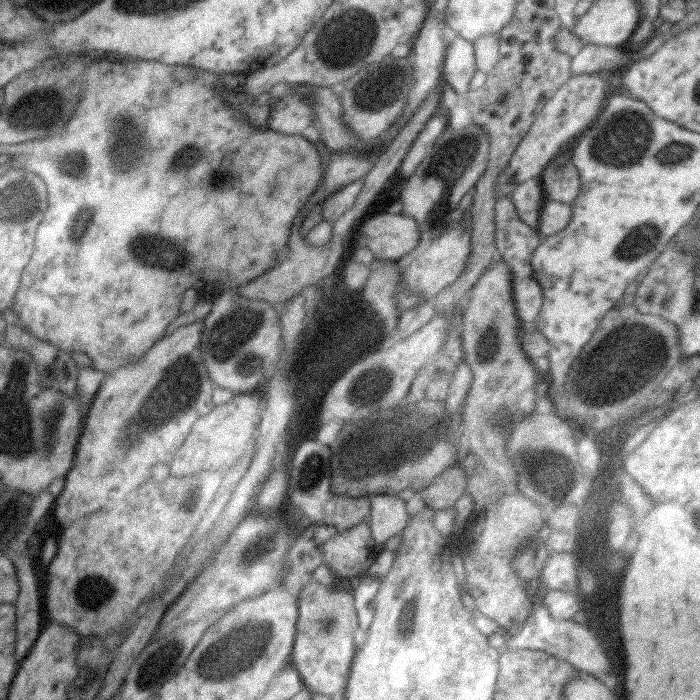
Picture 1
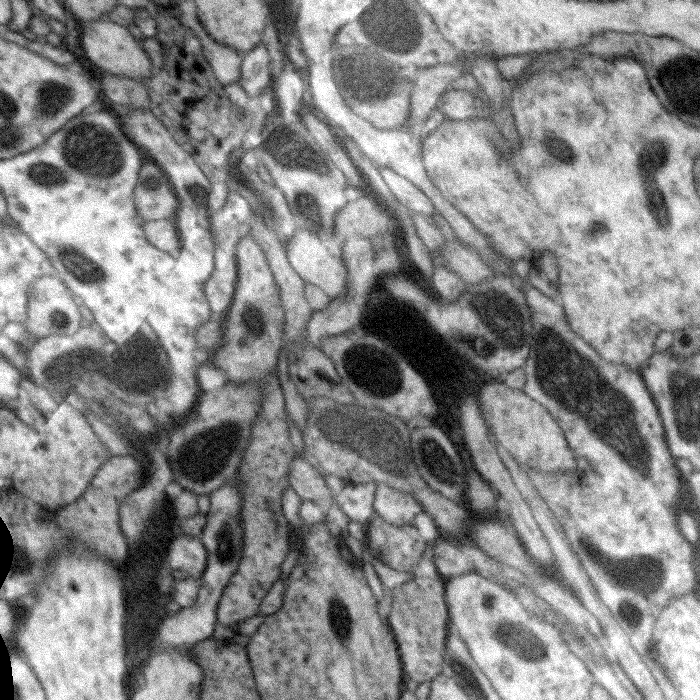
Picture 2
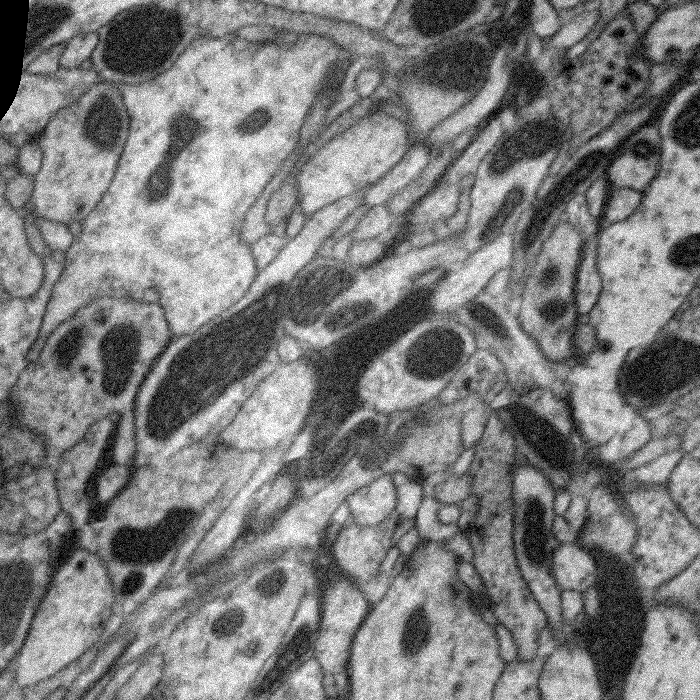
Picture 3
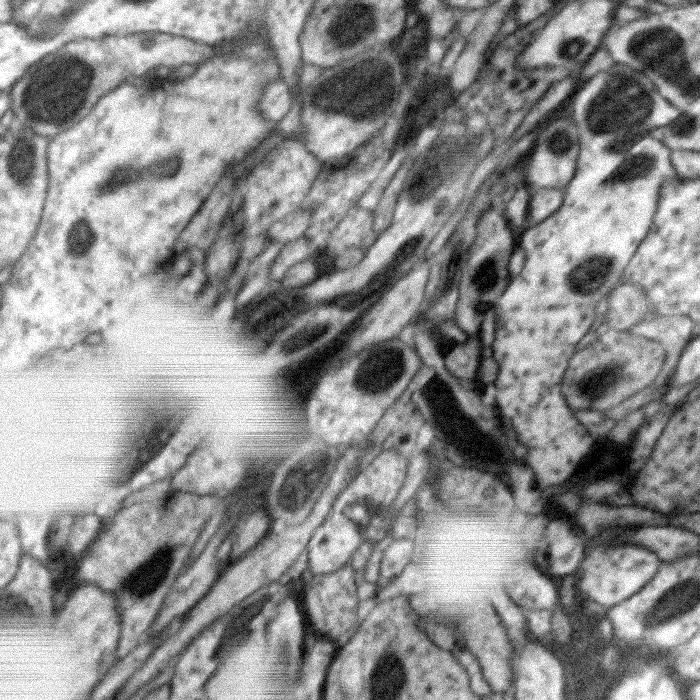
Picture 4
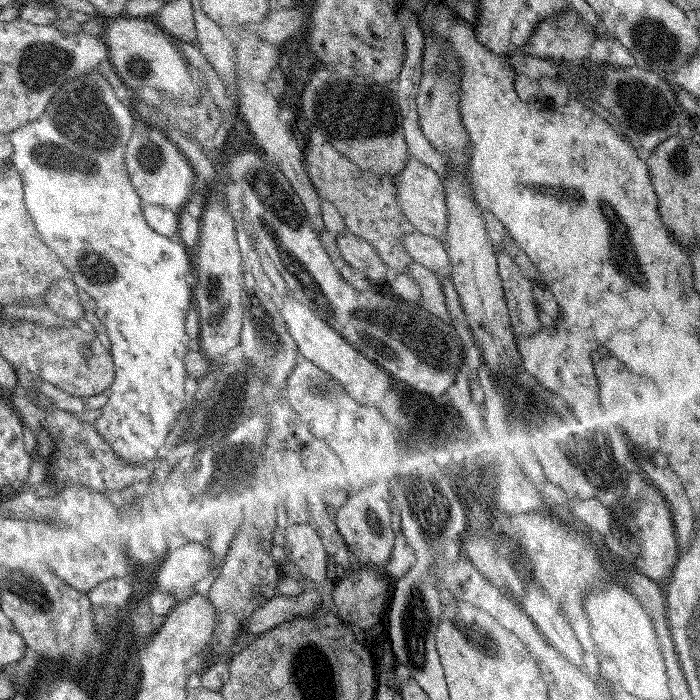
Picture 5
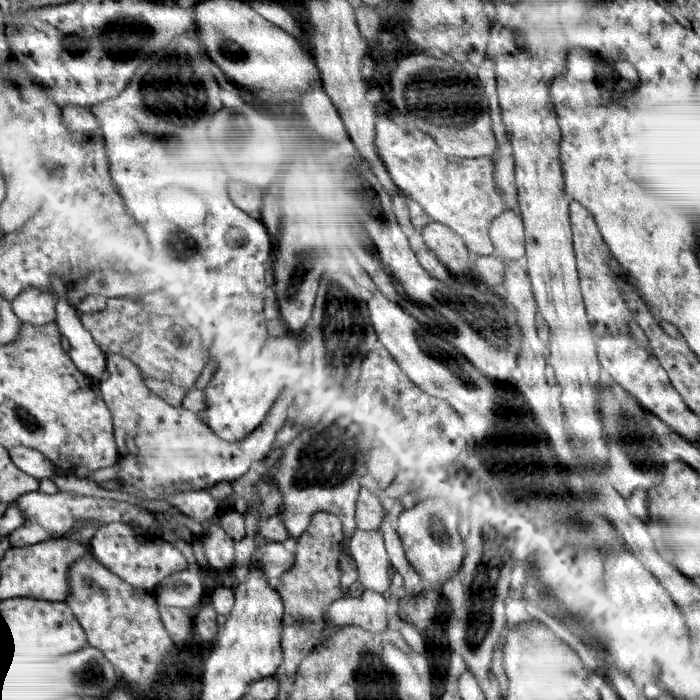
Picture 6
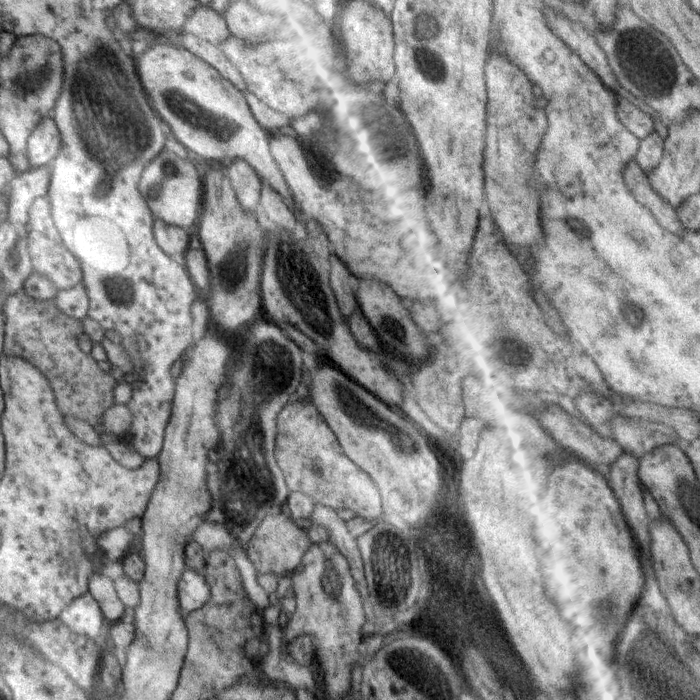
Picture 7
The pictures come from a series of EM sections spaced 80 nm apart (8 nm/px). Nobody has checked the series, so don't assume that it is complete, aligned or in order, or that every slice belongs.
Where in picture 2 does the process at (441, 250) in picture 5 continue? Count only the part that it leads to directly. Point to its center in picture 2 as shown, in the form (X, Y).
(413, 200)

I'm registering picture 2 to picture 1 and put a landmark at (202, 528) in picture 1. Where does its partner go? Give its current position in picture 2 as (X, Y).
(539, 510)

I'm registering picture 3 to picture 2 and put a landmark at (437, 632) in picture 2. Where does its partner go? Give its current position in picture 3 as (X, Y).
(321, 618)

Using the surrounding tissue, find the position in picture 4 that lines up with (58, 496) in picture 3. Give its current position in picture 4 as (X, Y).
(20, 552)

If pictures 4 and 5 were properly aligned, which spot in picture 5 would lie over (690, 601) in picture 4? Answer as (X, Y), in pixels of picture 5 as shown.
(7, 582)

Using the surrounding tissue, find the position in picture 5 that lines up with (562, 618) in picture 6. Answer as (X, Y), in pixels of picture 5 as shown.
(501, 613)

